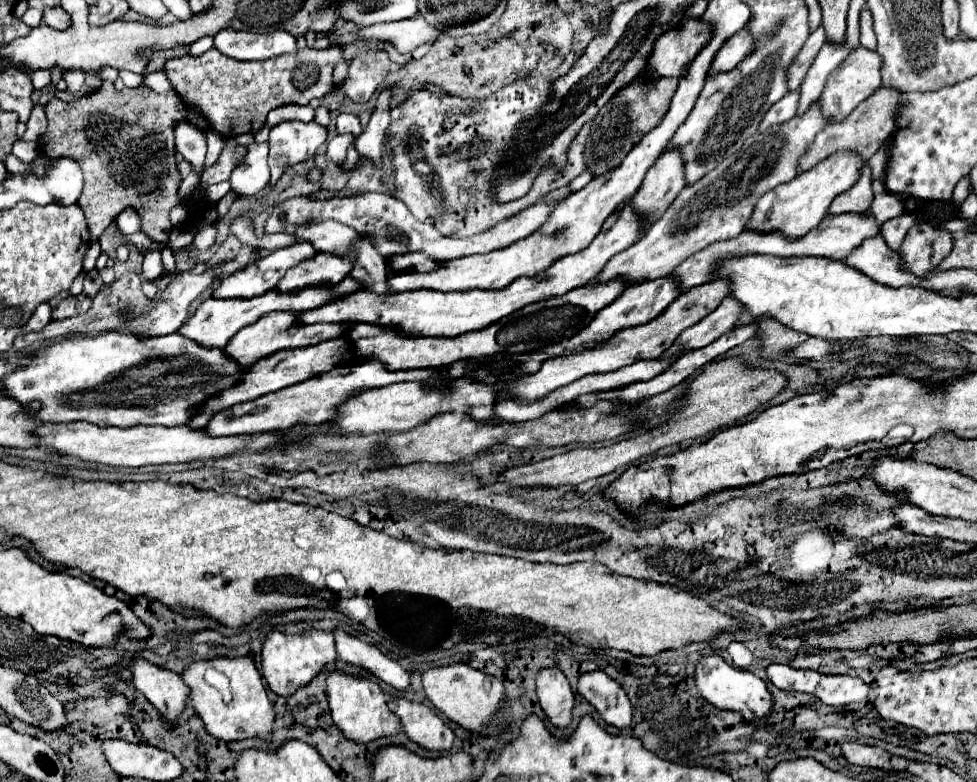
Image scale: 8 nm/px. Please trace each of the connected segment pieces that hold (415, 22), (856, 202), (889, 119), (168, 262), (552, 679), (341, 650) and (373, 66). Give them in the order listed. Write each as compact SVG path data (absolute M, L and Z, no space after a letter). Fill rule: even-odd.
M420 15L418 19L404 19L394 23L378 23L370 25L358 31L356 41L368 43L368 41L382 41L386 45L392 45L400 55L406 55L414 51L420 45L438 41L438 31L424 21Z
M864 165L860 167L860 177L858 181L844 193L840 193L832 205L830 205L830 213L844 213L844 211L868 211L872 205L874 193L872 193L872 173L870 167Z
M880 87L868 99L864 99L844 121L826 125L816 135L816 139L810 145L810 149L806 151L806 155L800 159L798 173L816 167L820 161L828 159L832 153L838 153L838 151L854 151L862 161L868 161L880 149L880 145L886 139L890 139L896 131L896 115L898 115L898 107L900 107L900 95L902 95L902 91L898 91L894 87Z
M168 247L164 248L161 250L161 255L164 265L164 273L162 273L162 277L170 277L170 275L174 275L174 273L176 273L176 263L173 250Z
M558 667L542 669L536 677L536 693L548 719L558 727L566 727L572 719L574 693L564 673Z
M334 629L332 635L336 641L336 651L342 661L368 669L378 679L382 679L384 683L392 685L398 691L408 689L408 683L410 683L408 671L402 669L394 659L386 657L378 647L364 643L358 637L348 635L342 629Z
M360 49L360 53L350 61L348 77L344 79L340 89L354 103L366 103L372 93L384 83L388 69L390 61L384 51Z

